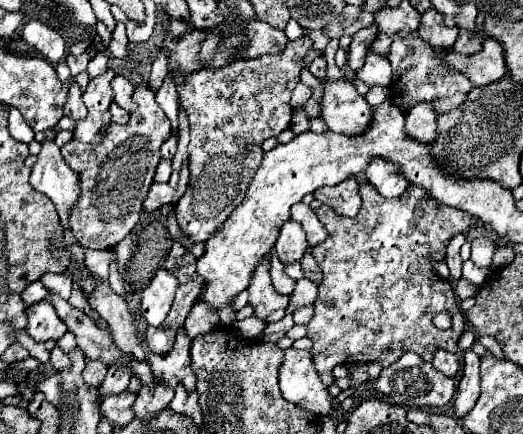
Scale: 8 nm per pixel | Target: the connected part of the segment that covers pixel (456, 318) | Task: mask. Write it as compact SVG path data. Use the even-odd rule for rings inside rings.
M371 183L359 187L363 205L357 217L347 219L337 215L329 205L321 205L315 213L323 227L327 229L327 241L313 247L313 257L323 273L323 279L317 287L317 299L313 303L315 313L307 323L307 337L313 341L311 355L323 385L331 385L331 371L335 365L353 365L381 361L383 365L395 363L403 351L413 351L425 361L431 361L437 349L449 353L457 351L457 339L465 329L463 313L459 313L457 297L447 279L435 275L433 265L445 259L445 247L449 239L457 233L465 233L475 227L477 219L459 209L439 205L425 189L409 185L401 197L385 199L377 193ZM441 311L451 315L451 327L441 331L433 325L433 317Z

